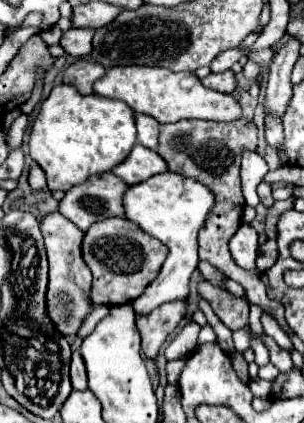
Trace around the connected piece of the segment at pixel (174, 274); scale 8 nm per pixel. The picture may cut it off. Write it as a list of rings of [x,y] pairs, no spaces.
[[[167,172],[167,174],[151,176],[147,182],[131,186],[123,198],[123,204],[125,204],[125,216],[131,222],[139,224],[147,234],[161,240],[169,248],[171,270],[165,268],[163,270],[165,274],[159,274],[147,286],[143,296],[131,302],[133,312],[137,316],[145,316],[165,302],[189,296],[189,278],[197,270],[197,264],[199,264],[197,234],[199,234],[199,228],[205,224],[211,208],[215,206],[215,194],[211,192],[211,188],[207,188],[201,182],[195,182],[193,178]]]

